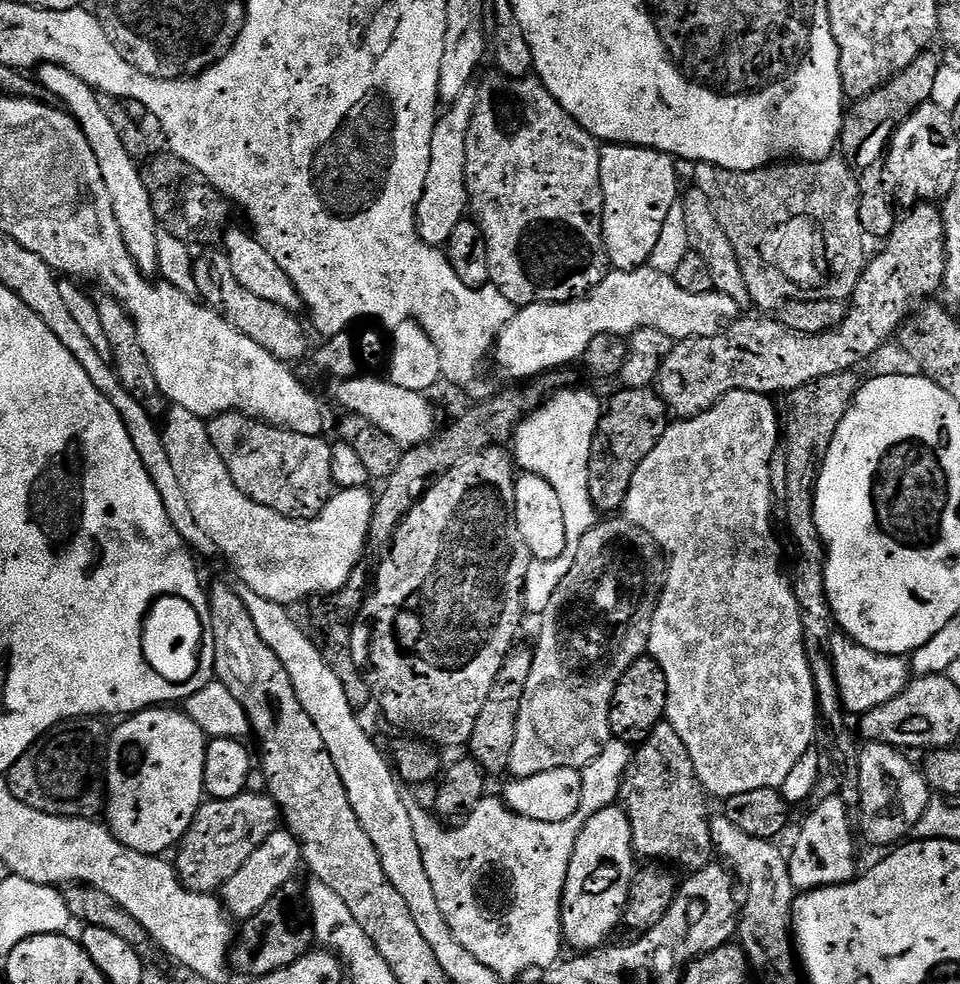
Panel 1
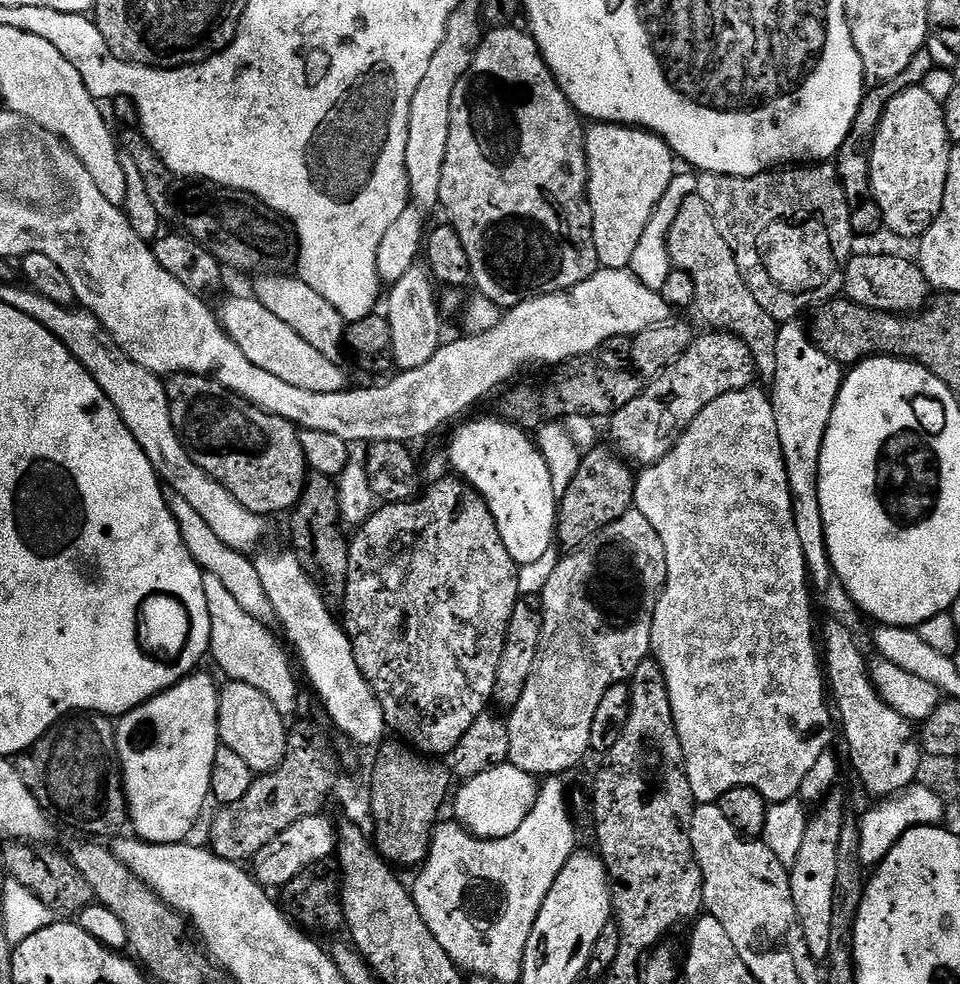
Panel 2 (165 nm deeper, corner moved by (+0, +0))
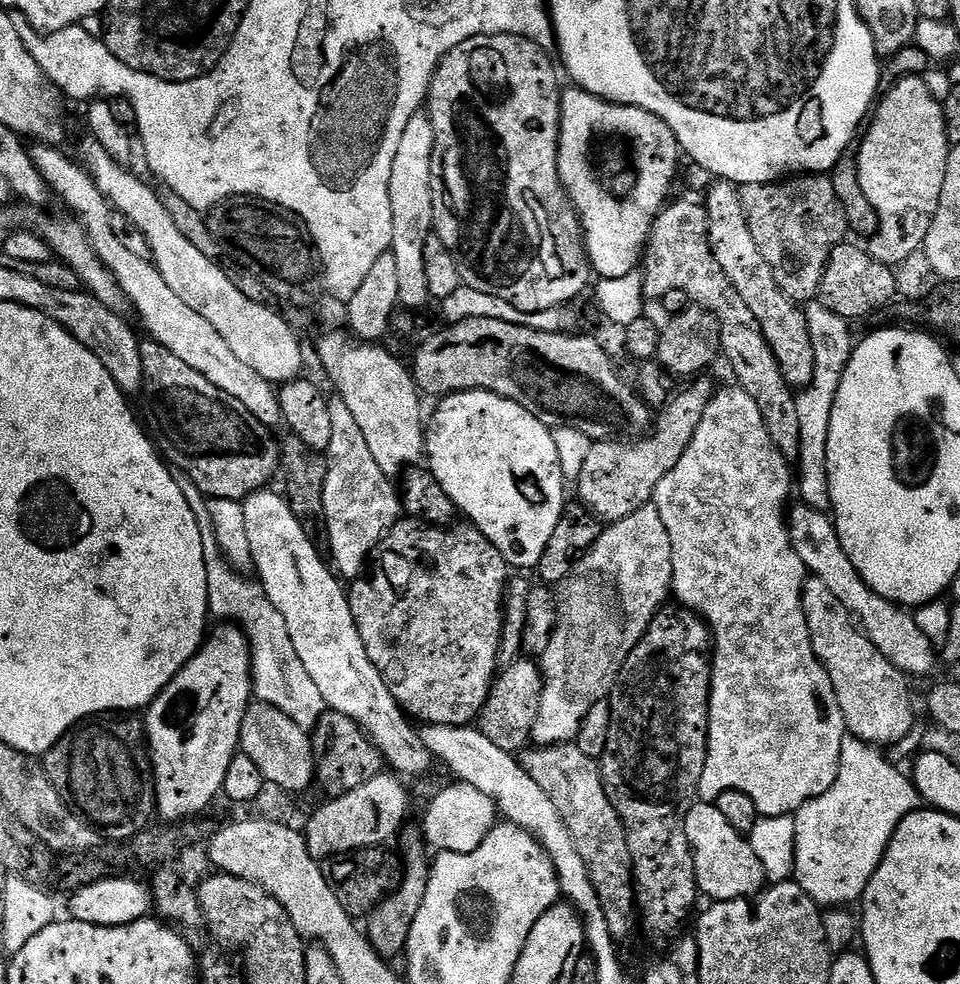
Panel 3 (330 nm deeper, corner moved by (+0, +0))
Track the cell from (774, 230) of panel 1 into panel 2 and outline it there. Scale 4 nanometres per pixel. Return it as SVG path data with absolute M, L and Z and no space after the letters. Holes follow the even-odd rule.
M835 163L788 166L757 176L723 176L717 172L705 172L697 179L696 195L706 202L706 206L710 206L710 214L714 214L714 223L722 238L726 238L726 246L734 250L734 262L738 262L750 294L754 294L758 306L762 306L766 314L778 322L795 320L801 315L799 312L807 313L817 304L841 295L844 272L854 255L854 233L850 226L846 194L840 185Z

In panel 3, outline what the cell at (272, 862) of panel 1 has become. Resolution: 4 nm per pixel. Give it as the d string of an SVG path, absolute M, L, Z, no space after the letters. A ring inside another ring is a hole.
M378 774L362 786L329 799L329 804L322 805L316 813L307 817L307 825L302 835L308 851L313 856L327 858L341 856L344 852L358 852L365 848L384 846L392 835L395 837L401 831L406 822L404 819L408 816L405 781L396 774L384 775Z

